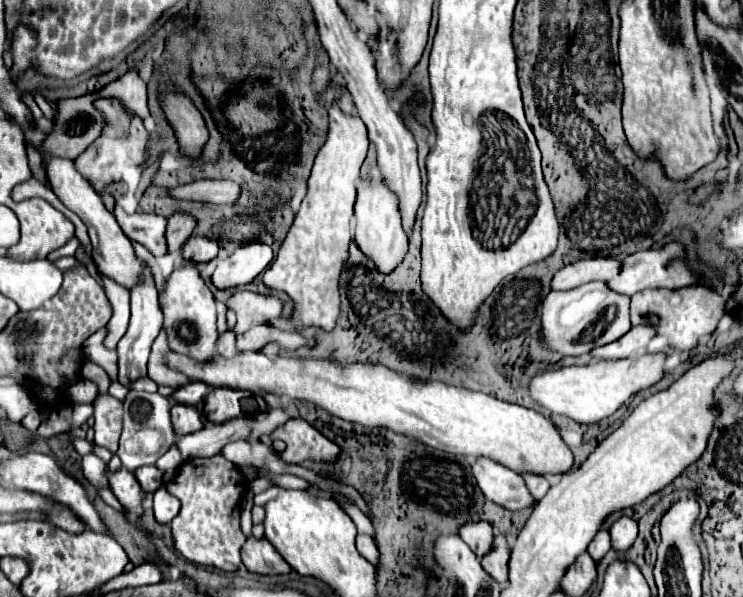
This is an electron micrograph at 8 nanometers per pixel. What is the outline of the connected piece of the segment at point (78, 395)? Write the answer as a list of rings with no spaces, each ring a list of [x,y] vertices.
[[[81,378],[73,386],[69,386],[67,396],[69,396],[69,402],[73,404],[91,404],[97,396],[97,386],[91,380]]]

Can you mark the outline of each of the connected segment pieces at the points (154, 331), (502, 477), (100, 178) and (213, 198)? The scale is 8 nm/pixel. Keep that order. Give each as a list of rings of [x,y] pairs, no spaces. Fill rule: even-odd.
[[[145,268],[143,284],[133,288],[133,294],[131,294],[129,328],[127,328],[125,336],[119,340],[119,344],[117,344],[117,352],[119,352],[119,382],[125,388],[131,390],[131,382],[135,382],[139,376],[147,374],[147,358],[149,358],[149,352],[151,352],[151,344],[157,338],[161,326],[163,326],[163,314],[161,314],[161,308],[159,308],[159,302],[157,302],[157,290],[153,286],[151,270]]]
[[[477,458],[473,462],[473,474],[485,498],[511,512],[531,508],[537,502],[527,490],[523,476],[501,464],[493,464],[489,458]]]
[[[105,98],[105,100],[95,102],[95,108],[99,110],[99,114],[105,114],[105,122],[109,122],[109,124],[105,124],[105,132],[91,146],[87,146],[89,150],[85,150],[79,158],[73,160],[75,168],[81,170],[83,178],[95,188],[99,184],[109,186],[109,184],[119,182],[123,172],[129,166],[141,166],[147,160],[149,132],[147,132],[143,120],[137,116],[123,114],[121,112],[123,108],[119,108],[119,106],[121,106],[121,102],[115,98]]]
[[[197,180],[185,186],[169,188],[169,196],[177,200],[193,200],[207,204],[233,204],[241,188],[231,180]]]

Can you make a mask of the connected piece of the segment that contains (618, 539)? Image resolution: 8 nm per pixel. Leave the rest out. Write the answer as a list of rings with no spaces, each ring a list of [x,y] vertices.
[[[621,516],[613,526],[611,526],[611,546],[617,550],[617,552],[625,552],[633,546],[635,538],[637,538],[637,522],[633,518],[627,518],[627,516]]]

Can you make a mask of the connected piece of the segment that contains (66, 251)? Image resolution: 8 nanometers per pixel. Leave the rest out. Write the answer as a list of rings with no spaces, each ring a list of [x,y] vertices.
[[[71,238],[64,246],[53,250],[53,252],[47,256],[47,260],[57,260],[57,258],[61,258],[61,256],[75,256],[77,246],[79,246],[79,240],[77,240],[77,238]]]

